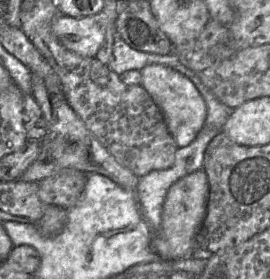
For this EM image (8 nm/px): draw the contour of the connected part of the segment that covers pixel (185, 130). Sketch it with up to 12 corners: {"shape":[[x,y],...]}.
{"shape":[[165,65],[140,70],[141,86],[162,112],[176,145],[205,125],[194,84]]}

